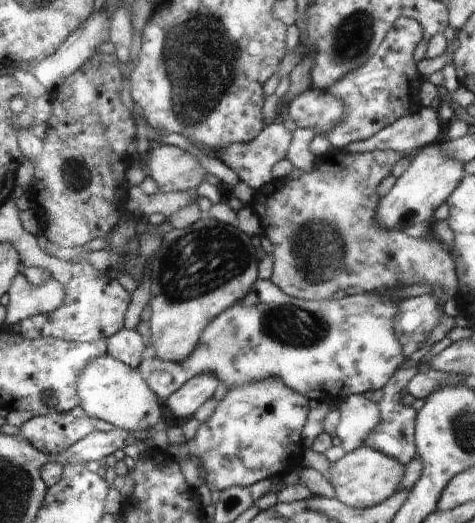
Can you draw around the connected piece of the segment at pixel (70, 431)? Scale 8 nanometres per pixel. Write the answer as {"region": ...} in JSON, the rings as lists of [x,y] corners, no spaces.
{"region":[[[52,412],[33,416],[21,426],[19,435],[38,452],[60,454],[96,431],[98,429],[88,415],[80,419],[70,412]]]}

